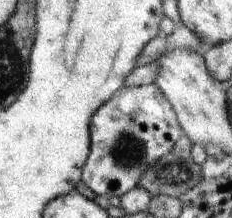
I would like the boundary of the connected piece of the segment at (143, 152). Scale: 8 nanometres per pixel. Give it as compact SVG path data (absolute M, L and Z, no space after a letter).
M123 87L91 118L91 149L82 167L82 181L95 195L120 198L138 187L151 163L172 153L173 145L182 135L173 106L159 87Z

